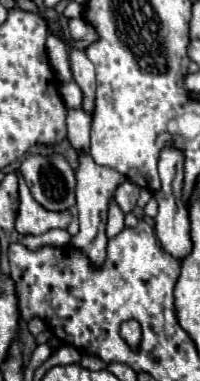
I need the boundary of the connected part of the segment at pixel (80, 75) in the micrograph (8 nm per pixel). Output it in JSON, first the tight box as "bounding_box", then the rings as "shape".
{"bounding_box":[70,48,96,112],"shape":[[[70,48],[70,64],[72,64],[72,76],[74,82],[82,90],[82,108],[84,112],[94,112],[94,94],[96,94],[96,80],[94,80],[94,66],[84,56],[84,50],[72,50]]]}

